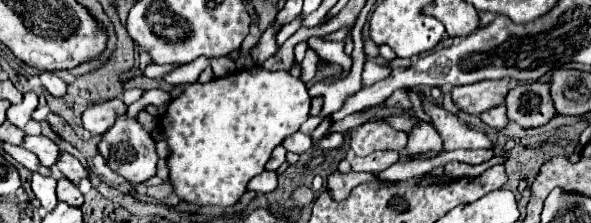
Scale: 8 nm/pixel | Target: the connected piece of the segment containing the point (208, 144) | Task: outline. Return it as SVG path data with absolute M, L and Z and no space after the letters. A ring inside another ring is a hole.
M258 64L246 70L232 72L224 78L214 78L206 84L194 82L184 86L182 94L170 100L166 108L166 124L160 120L170 156L166 158L170 170L170 186L174 194L188 204L196 206L232 206L246 192L248 182L264 172L264 166L272 150L284 142L286 136L298 132L306 122L310 110L310 96L306 84L300 78L290 76L290 72L272 72Z

